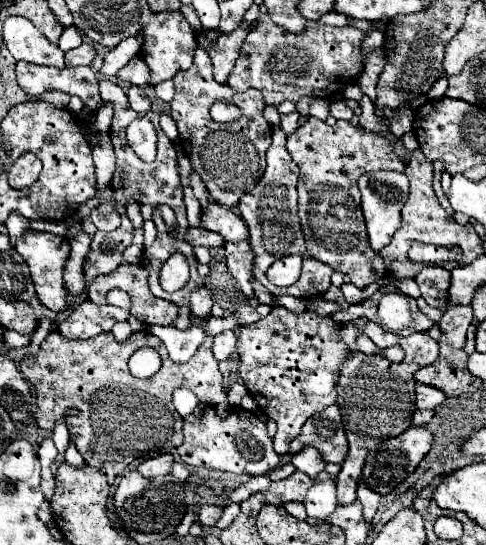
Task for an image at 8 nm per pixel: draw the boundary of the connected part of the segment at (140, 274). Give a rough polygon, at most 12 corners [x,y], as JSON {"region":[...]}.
{"region":[[121,264],[97,276],[87,296],[107,304],[119,288],[131,298],[131,316],[163,324],[163,300],[151,294],[141,264]]}

